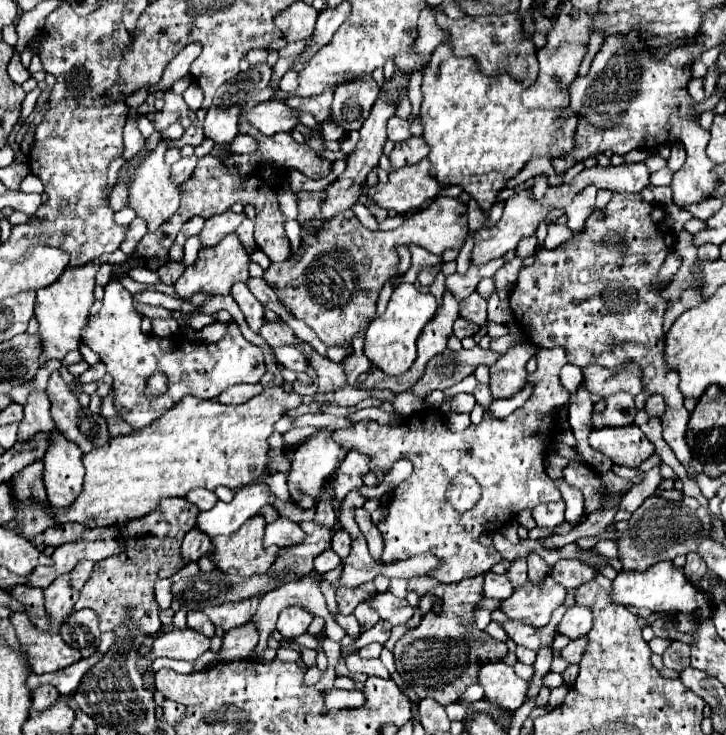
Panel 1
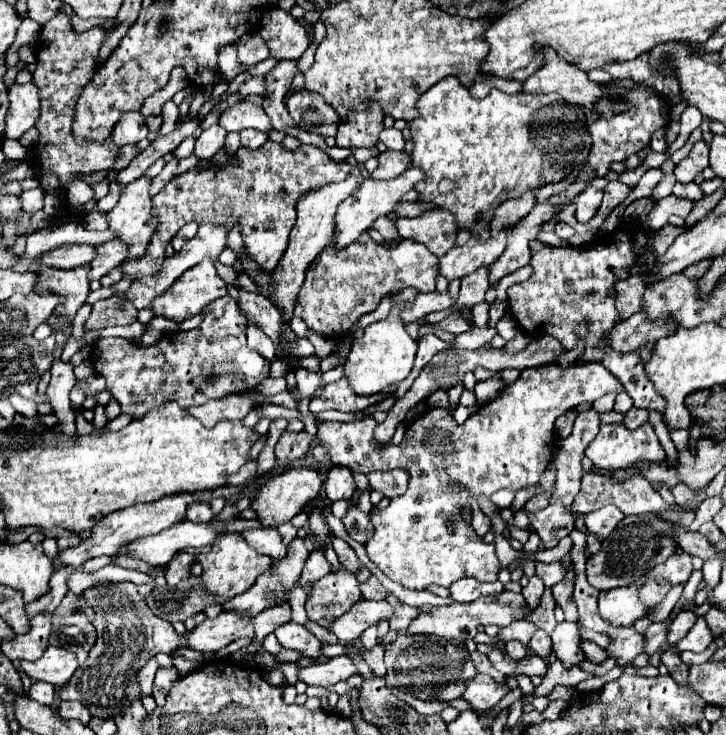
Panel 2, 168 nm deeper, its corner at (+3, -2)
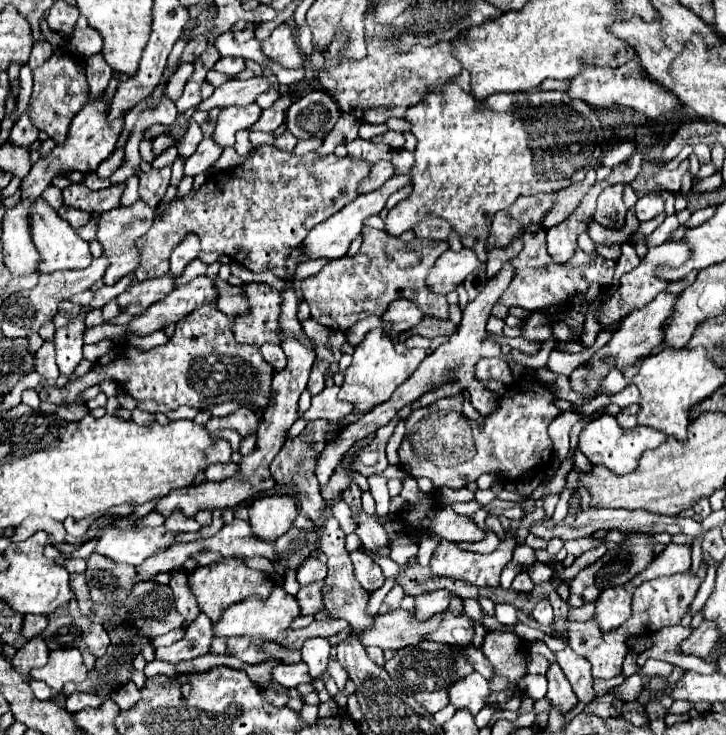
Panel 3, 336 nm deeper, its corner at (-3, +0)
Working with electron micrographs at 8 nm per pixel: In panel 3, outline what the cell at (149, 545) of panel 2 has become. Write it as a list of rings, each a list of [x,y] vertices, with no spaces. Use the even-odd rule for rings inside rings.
[[[109,526],[101,534],[95,546],[95,552],[115,562],[137,566],[149,556],[173,546],[179,540],[179,536],[181,532],[167,530],[165,526],[141,528],[141,530],[135,530],[135,528],[123,530],[119,526]]]

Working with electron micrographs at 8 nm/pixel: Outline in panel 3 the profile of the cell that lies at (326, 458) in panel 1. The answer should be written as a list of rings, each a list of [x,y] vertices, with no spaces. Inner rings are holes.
[[[291,494],[261,496],[249,506],[251,528],[265,540],[277,540],[285,534],[293,526],[297,514],[297,504]]]

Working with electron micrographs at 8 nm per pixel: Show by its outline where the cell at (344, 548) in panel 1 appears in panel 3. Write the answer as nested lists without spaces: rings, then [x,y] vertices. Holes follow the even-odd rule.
[[[361,550],[351,552],[351,560],[353,560],[353,566],[355,566],[355,576],[357,576],[357,580],[361,582],[363,588],[373,592],[373,590],[383,586],[385,576],[383,576],[381,568],[365,552],[361,552]]]

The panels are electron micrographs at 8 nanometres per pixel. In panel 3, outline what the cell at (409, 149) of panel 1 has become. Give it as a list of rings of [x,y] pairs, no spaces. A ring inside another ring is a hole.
[[[377,162],[371,166],[371,174],[365,178],[363,186],[361,186],[361,194],[363,192],[371,192],[377,190],[379,186],[383,186],[391,176],[395,176],[395,168],[391,162]]]

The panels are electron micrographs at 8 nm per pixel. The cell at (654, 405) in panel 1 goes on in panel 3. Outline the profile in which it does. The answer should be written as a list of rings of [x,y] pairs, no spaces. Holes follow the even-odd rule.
[[[631,404],[627,408],[623,408],[619,414],[617,414],[617,422],[623,426],[623,428],[635,428],[637,426],[637,412],[639,412],[639,404]]]

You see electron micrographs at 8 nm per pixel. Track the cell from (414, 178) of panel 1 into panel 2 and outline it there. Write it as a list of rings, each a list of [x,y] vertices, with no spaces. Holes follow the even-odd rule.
[[[409,168],[399,178],[393,178],[393,180],[383,180],[383,182],[373,182],[373,178],[363,180],[363,184],[355,190],[355,194],[351,194],[347,200],[343,200],[339,204],[339,208],[337,208],[335,230],[333,230],[333,240],[331,240],[331,244],[335,246],[335,250],[343,250],[351,242],[355,242],[363,230],[371,228],[371,224],[375,222],[375,218],[391,214],[393,206],[401,202],[399,198],[405,192],[409,192],[415,186],[415,182],[419,182],[421,178],[423,178],[423,172],[419,168]]]

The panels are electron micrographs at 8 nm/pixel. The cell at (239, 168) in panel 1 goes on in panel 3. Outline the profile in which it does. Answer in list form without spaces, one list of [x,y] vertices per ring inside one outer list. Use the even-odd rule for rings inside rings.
[[[255,146],[253,154],[243,164],[215,172],[199,190],[191,190],[187,196],[173,198],[165,204],[165,210],[155,216],[149,232],[137,240],[137,248],[141,250],[141,266],[135,270],[135,278],[141,282],[167,273],[170,269],[171,250],[189,232],[195,232],[199,236],[205,252],[227,254],[251,272],[271,270],[279,278],[287,276],[285,258],[289,256],[289,252],[305,240],[315,224],[327,220],[359,196],[359,184],[365,180],[365,176],[369,176],[369,170],[371,164],[365,164],[363,160],[351,160],[351,156],[317,156],[317,152],[297,156],[293,152],[279,150],[277,146]]]

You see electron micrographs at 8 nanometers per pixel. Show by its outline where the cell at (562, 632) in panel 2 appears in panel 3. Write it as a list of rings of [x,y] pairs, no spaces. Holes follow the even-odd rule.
[[[569,646],[561,652],[557,652],[557,662],[561,670],[565,672],[567,680],[573,686],[573,692],[577,694],[581,704],[589,704],[595,698],[593,690],[593,674],[589,672],[589,660],[583,656],[577,656]]]

